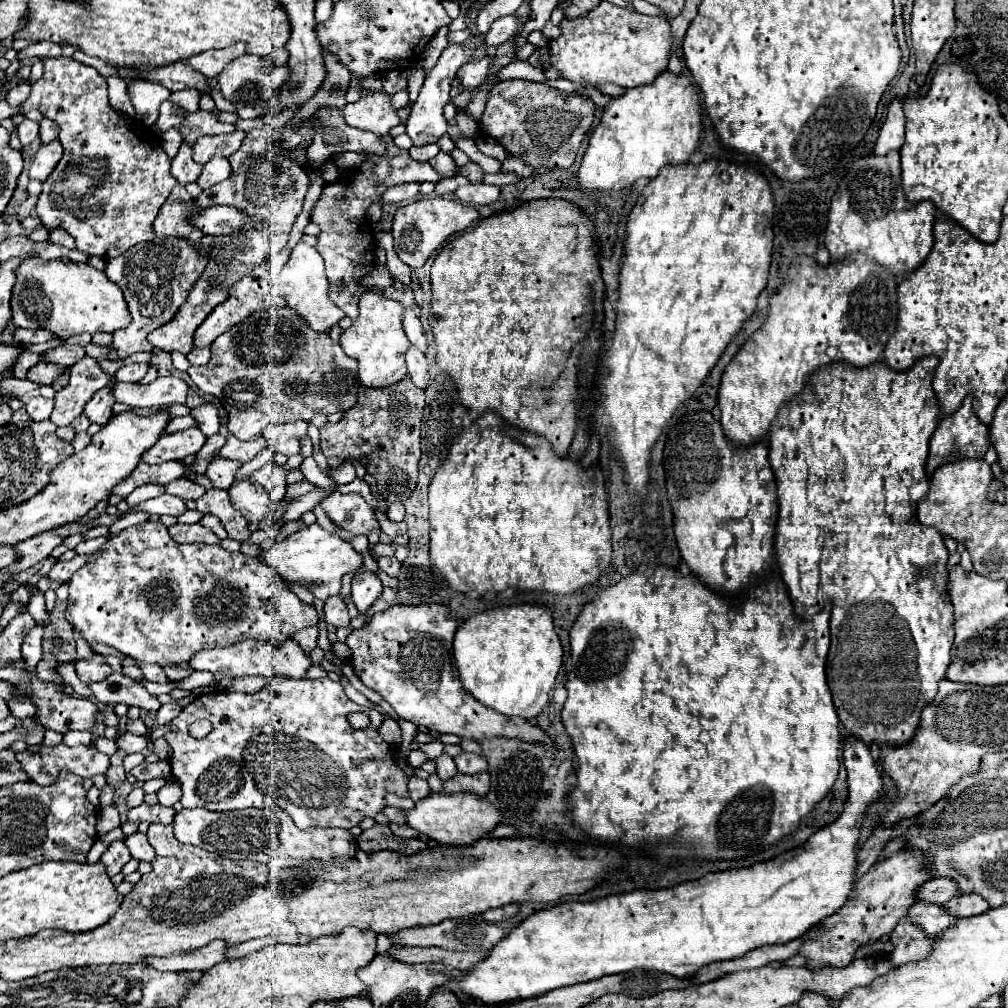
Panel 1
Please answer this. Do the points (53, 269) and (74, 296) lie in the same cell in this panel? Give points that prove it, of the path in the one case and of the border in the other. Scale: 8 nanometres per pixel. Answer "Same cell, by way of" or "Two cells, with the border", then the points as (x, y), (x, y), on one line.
Same cell, by way of (65, 287)

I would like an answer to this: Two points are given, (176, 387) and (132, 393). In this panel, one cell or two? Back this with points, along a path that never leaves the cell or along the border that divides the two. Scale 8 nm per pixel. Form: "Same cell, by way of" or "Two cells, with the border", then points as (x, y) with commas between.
Same cell, by way of (168, 398), (136, 397)

